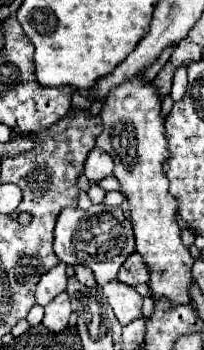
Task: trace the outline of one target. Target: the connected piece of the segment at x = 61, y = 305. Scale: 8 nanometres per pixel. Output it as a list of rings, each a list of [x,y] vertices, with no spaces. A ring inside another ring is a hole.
[[[67,292],[55,296],[47,306],[45,306],[45,318],[43,318],[43,324],[45,328],[49,328],[49,332],[63,332],[67,328],[67,322],[69,322],[69,316],[71,316],[71,304],[69,304],[69,296]]]

